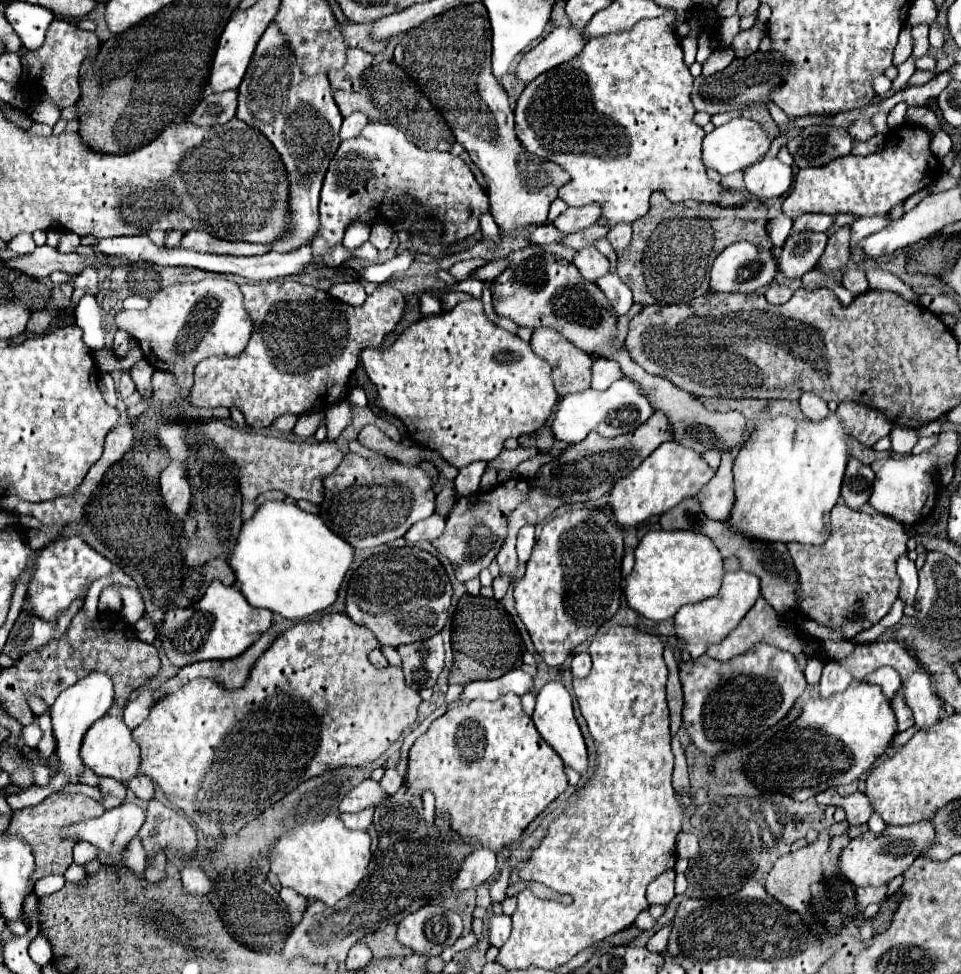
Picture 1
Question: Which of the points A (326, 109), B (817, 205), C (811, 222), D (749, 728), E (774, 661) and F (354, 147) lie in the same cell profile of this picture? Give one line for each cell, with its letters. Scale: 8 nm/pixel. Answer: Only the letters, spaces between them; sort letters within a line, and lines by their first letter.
A
B
C
D E
F

